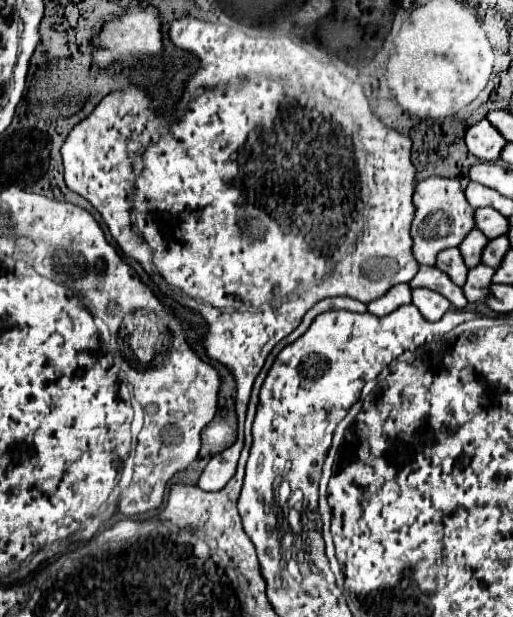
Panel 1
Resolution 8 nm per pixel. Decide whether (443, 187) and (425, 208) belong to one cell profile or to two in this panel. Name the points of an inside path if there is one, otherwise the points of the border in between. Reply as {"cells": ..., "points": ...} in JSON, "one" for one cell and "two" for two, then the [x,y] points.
{"cells":"one","points":[[429,193]]}

